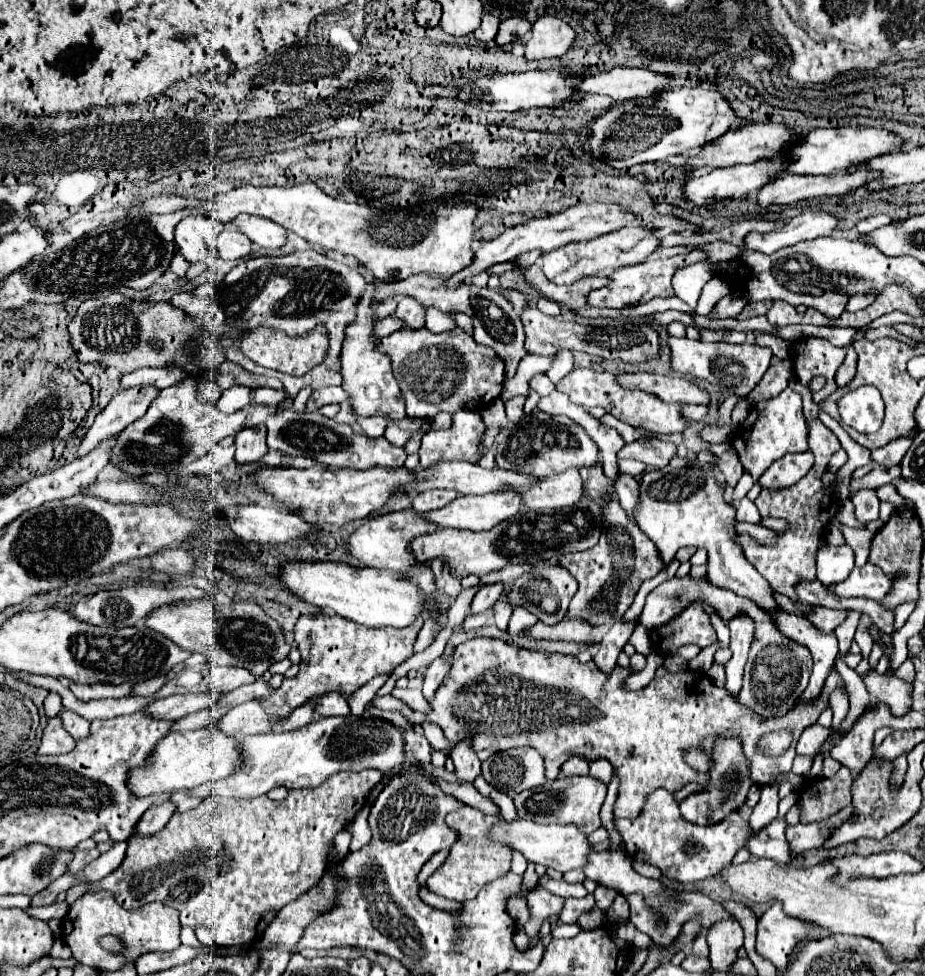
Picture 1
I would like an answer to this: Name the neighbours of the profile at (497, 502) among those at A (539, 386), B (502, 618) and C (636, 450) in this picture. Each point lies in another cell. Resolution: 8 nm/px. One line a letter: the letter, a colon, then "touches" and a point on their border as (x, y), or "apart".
A: apart
B: apart
C: apart

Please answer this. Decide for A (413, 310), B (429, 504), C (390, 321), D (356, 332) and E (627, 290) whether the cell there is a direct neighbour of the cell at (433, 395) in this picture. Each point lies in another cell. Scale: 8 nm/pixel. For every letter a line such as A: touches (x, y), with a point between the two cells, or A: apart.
A: touches (413, 328)
B: apart
C: touches (390, 333)
D: touches (393, 374)
E: apart

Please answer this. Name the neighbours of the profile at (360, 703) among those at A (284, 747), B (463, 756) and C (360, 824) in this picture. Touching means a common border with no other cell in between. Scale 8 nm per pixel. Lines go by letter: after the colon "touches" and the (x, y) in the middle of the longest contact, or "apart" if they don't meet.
A: touches (358, 715)
B: apart
C: apart

